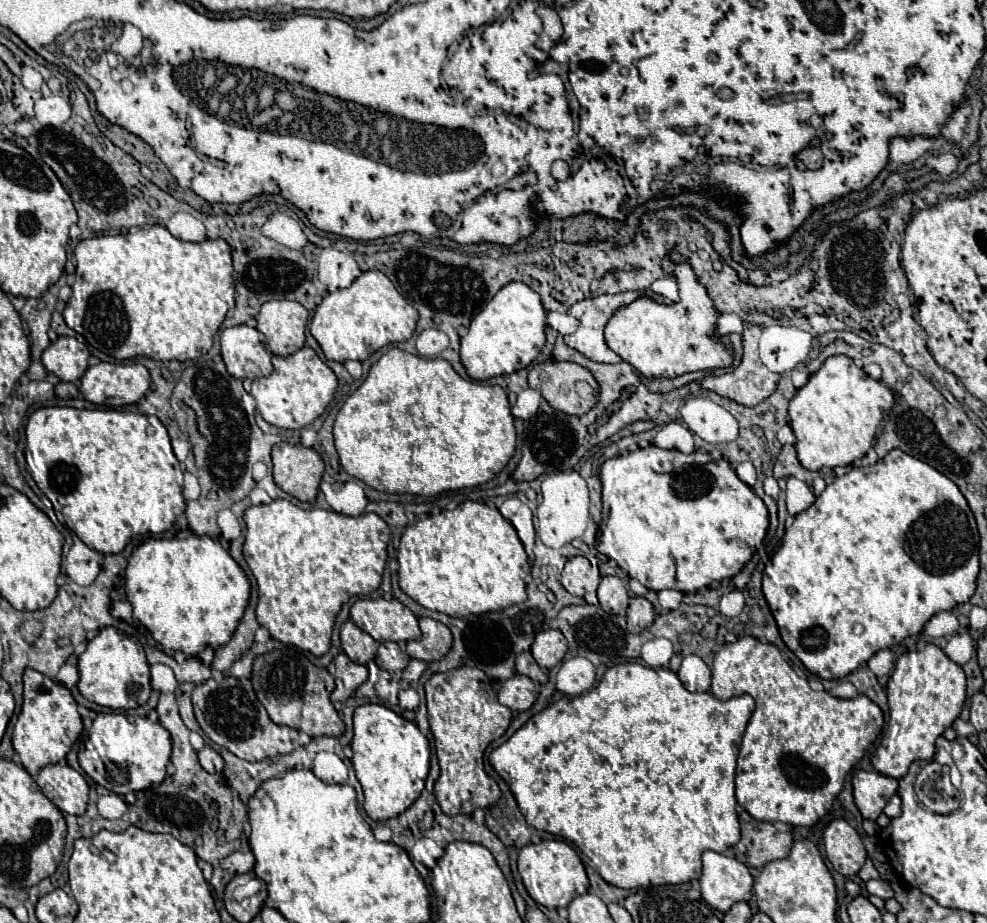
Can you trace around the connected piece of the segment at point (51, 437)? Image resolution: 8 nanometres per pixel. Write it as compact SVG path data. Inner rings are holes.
M41 407L37 409L25 427L26 448L25 459L31 477L35 479L37 487L49 497L55 509L55 515L61 523L65 523L87 547L93 547L101 553L121 553L123 547L135 537L149 533L163 533L173 527L175 519L185 511L185 499L183 499L183 469L173 455L169 435L165 425L157 417L149 417L143 413L129 413L129 411L115 411L115 409L75 409L75 407Z

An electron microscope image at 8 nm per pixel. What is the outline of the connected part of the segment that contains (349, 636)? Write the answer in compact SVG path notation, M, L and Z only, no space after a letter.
M353 621L343 623L341 627L341 647L353 663L365 665L375 657L377 643L369 633L359 629Z

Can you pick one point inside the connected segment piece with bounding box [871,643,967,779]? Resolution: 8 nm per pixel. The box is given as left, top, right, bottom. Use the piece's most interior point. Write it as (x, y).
(926, 692)

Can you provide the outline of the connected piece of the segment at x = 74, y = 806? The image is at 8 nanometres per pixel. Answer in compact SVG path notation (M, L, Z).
M67 763L43 767L37 775L37 785L63 813L85 813L89 801L89 785L83 775L71 769Z

